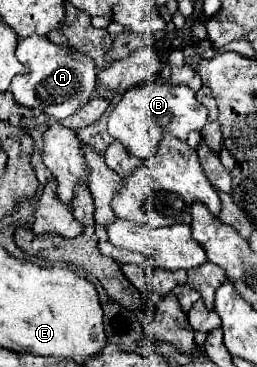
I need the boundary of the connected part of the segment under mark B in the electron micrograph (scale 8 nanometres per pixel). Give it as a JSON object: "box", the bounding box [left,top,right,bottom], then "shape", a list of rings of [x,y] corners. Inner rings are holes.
{"box":[107,78,207,162],"shape":[[[151,78],[139,86],[133,86],[123,92],[121,100],[115,104],[113,112],[109,114],[107,126],[109,134],[121,142],[131,156],[145,162],[157,148],[159,138],[163,132],[187,140],[189,132],[201,130],[207,122],[207,108],[195,98],[195,92],[187,86],[171,86],[163,84],[159,78]]]}

